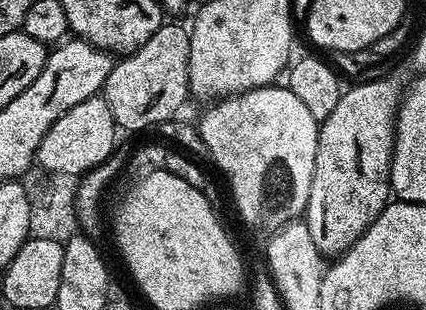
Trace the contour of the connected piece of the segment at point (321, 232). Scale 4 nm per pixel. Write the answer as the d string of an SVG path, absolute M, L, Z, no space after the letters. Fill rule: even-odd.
M377 78L374 82L361 82L358 86L353 86L342 93L339 104L331 111L331 116L327 116L324 122L320 123L317 132L317 151L315 152L315 172L311 176L311 196L305 205L303 220L307 224L307 232L311 232L311 240L315 240L315 248L319 248L322 256L339 256L344 250L349 250L367 232L367 228L383 212L383 208L391 201L391 191L389 188L389 165L393 162L393 132L395 129L395 115L401 101L403 90L396 86L389 78Z

